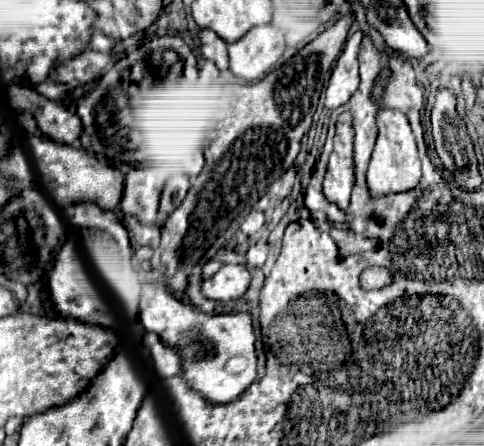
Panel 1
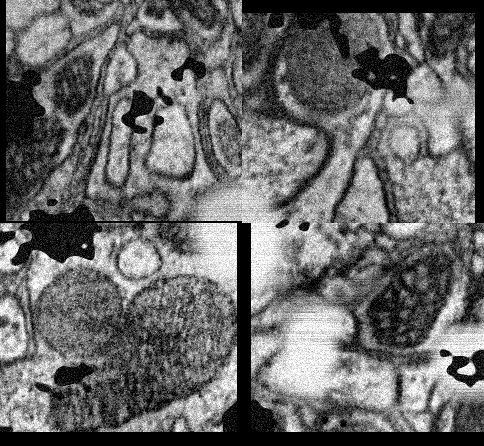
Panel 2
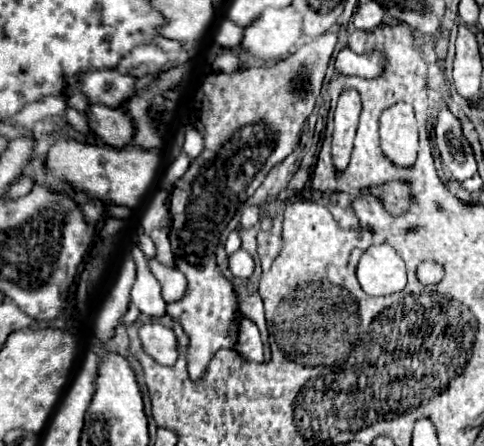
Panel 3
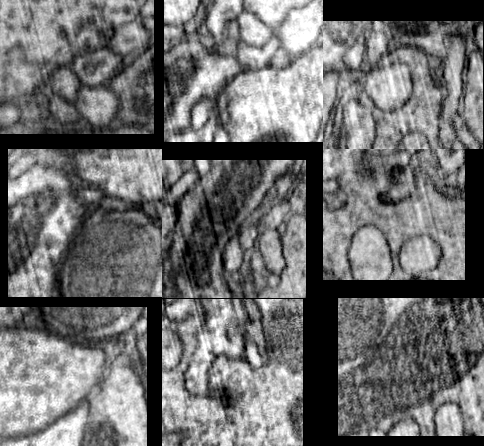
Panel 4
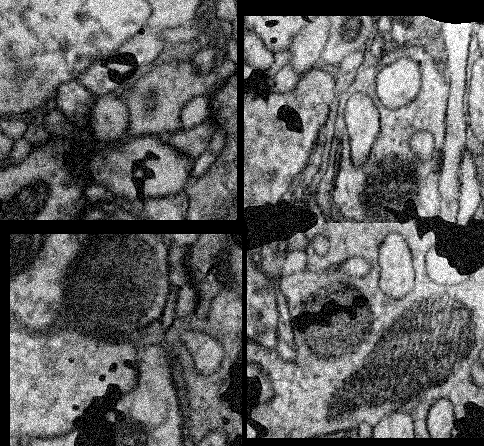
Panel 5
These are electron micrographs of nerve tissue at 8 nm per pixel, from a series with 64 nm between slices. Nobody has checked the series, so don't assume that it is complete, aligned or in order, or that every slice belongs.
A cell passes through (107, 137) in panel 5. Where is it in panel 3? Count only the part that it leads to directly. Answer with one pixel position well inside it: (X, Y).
(113, 125)

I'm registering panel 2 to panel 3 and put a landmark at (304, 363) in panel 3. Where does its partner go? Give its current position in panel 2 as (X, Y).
(69, 353)

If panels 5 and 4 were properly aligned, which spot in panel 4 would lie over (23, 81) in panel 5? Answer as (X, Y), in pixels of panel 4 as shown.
(21, 69)

